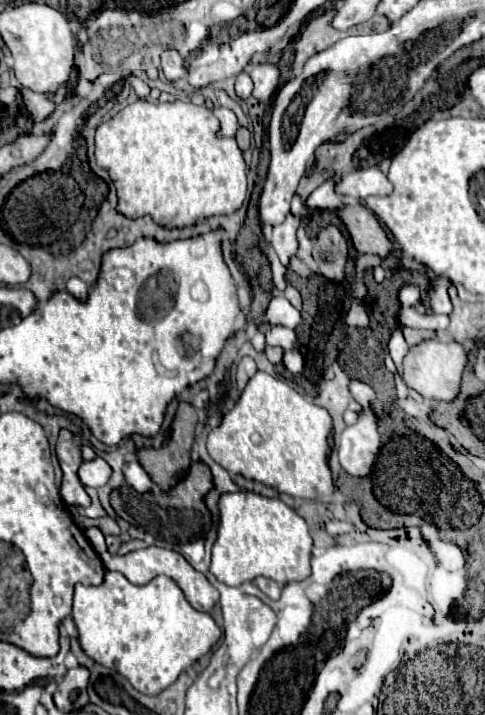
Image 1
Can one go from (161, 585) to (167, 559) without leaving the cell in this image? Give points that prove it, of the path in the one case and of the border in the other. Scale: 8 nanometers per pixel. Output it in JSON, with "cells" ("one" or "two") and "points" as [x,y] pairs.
{"cells":"two","points":[[107,571],[120,572],[120,574],[123,574],[136,586],[146,585],[156,576],[169,576],[180,587],[190,606],[198,612],[204,612]]}

